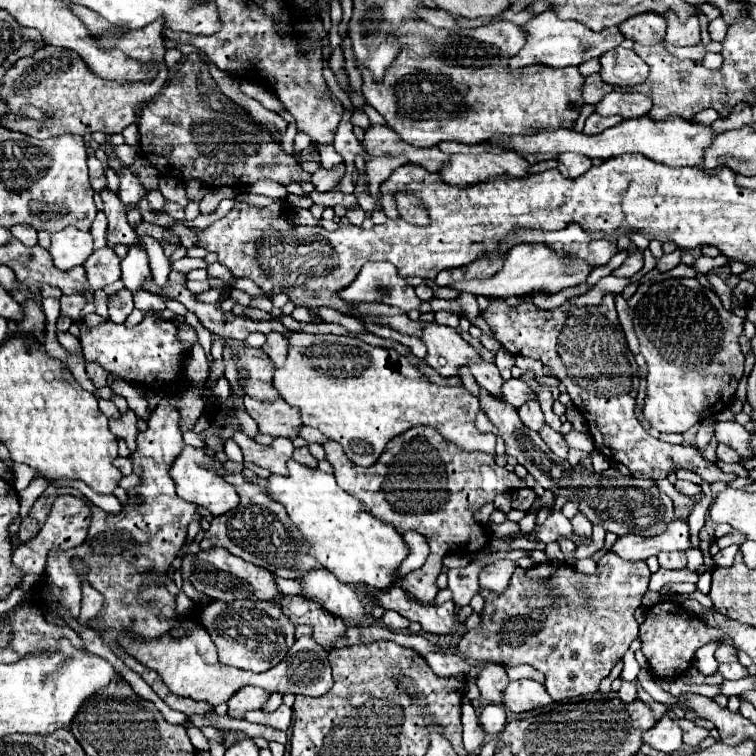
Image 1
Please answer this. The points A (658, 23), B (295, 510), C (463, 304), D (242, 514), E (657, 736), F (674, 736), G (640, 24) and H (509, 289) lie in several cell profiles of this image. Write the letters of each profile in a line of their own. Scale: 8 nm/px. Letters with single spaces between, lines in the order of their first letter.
A G
B
C
D
E F
H

